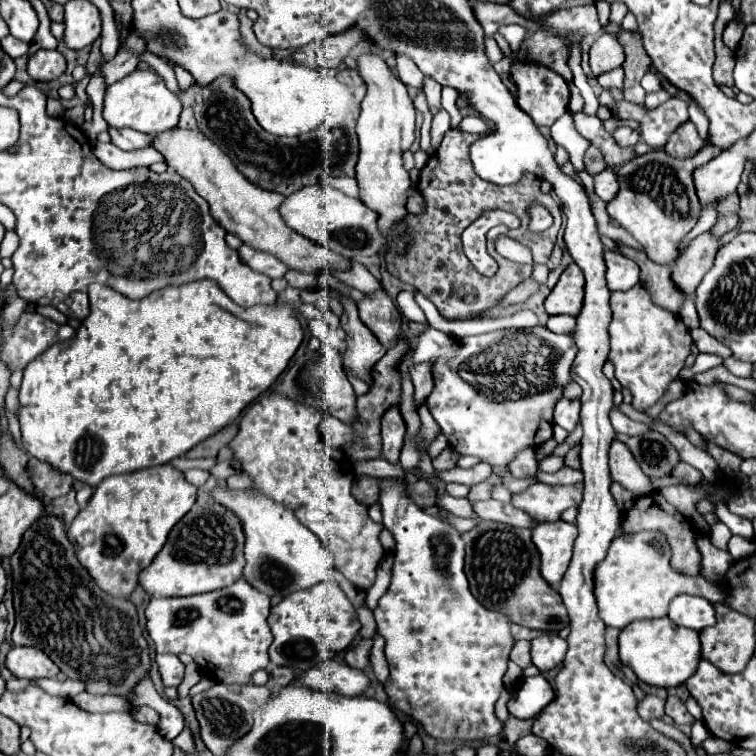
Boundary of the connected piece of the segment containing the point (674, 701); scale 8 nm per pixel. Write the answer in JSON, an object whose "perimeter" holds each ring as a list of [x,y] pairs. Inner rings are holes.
{"perimeter":[[[677,696],[667,698],[665,714],[669,714],[675,720],[675,724],[693,724],[693,716],[687,712],[685,704]]]}

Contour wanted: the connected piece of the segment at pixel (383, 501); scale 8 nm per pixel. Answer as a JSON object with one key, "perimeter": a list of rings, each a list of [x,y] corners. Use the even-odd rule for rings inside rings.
{"perimeter":[[[385,478],[381,482],[381,492],[379,492],[379,504],[381,504],[381,512],[383,512],[383,524],[385,528],[395,536],[397,540],[397,552],[395,552],[395,564],[393,564],[393,580],[389,590],[379,598],[379,604],[375,608],[375,622],[377,622],[377,632],[385,638],[385,654],[387,654],[387,662],[391,668],[391,676],[389,682],[385,684],[385,690],[391,698],[391,704],[405,712],[409,718],[413,718],[415,722],[421,724],[421,728],[439,738],[439,740],[483,740],[489,736],[499,736],[503,730],[503,724],[497,720],[493,708],[495,702],[499,700],[499,694],[503,690],[503,674],[507,670],[507,662],[509,662],[509,652],[513,648],[513,638],[509,634],[509,620],[507,616],[499,614],[499,612],[489,612],[487,608],[483,608],[473,594],[469,592],[469,584],[467,584],[467,576],[463,572],[463,564],[465,564],[465,544],[461,540],[461,534],[447,522],[441,522],[439,518],[433,518],[429,514],[425,514],[405,492],[405,486],[401,482],[391,482],[391,478]]]}

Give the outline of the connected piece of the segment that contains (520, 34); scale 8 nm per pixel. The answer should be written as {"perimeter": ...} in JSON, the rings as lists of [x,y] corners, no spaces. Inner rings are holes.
{"perimeter":[[[515,24],[513,26],[503,26],[499,32],[505,36],[505,40],[509,42],[511,50],[519,50],[521,44],[523,44],[523,40],[525,40],[525,36],[527,36],[527,30],[519,28]]]}

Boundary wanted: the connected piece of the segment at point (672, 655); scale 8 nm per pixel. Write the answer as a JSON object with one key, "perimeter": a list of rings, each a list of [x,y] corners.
{"perimeter":[[[667,616],[655,620],[635,620],[633,624],[627,624],[619,634],[619,656],[621,662],[629,666],[641,682],[655,688],[675,688],[685,684],[685,680],[697,670],[701,660],[699,632],[681,628]]]}

